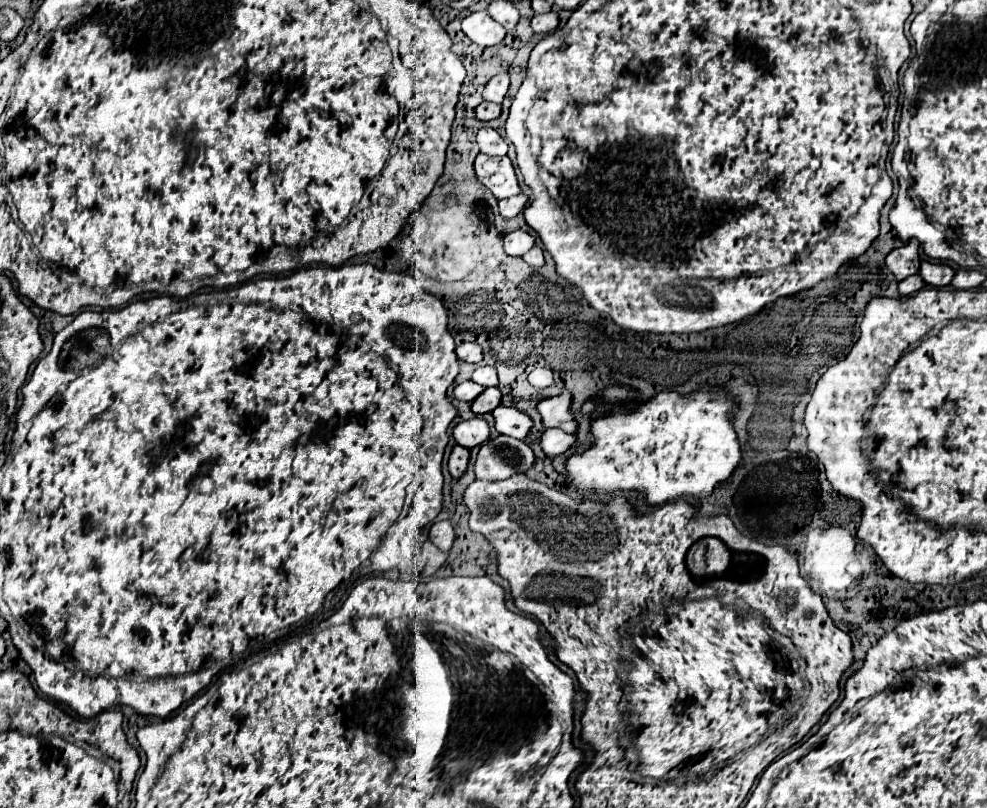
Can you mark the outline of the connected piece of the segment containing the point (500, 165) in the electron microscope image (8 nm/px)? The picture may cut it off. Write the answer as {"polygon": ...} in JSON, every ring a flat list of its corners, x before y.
{"polygon":[[480,153,476,157,476,175,478,175,478,181,484,187,488,187,496,199,506,199,520,193,514,165,508,155,490,157]]}

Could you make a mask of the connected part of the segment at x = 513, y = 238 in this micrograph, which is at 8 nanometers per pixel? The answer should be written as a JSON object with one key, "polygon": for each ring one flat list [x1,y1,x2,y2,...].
{"polygon":[[518,229,518,231,512,231,504,237,504,251,508,255,520,255,522,257,532,247,534,247,534,235,528,233,528,231]]}

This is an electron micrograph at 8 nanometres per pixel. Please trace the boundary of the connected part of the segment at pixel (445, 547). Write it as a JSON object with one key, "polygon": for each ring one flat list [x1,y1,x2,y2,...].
{"polygon":[[438,521,430,527,428,531,428,539,440,549,440,551,450,551,452,543,454,543,454,529,450,525,450,521]]}

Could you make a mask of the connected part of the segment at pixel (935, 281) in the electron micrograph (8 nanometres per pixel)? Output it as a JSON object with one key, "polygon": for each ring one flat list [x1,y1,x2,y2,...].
{"polygon":[[922,261,920,263,920,277,924,279,924,283,932,285,932,287,944,287,952,281,954,269,946,263,930,263,930,261]]}

